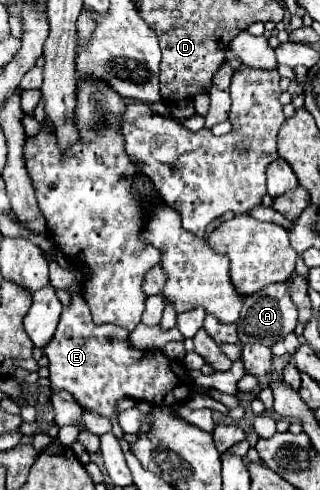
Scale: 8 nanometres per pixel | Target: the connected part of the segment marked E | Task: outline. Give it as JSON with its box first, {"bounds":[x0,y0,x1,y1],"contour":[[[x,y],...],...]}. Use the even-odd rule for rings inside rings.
{"bounds":[44,292,190,418],"contour":[[[74,292],[70,304],[60,314],[58,328],[44,346],[48,356],[52,394],[70,392],[82,410],[112,418],[116,404],[122,398],[136,402],[150,402],[156,408],[172,408],[188,400],[190,376],[182,362],[168,358],[162,350],[140,350],[130,342],[130,332],[116,324],[94,326],[86,300]]]}

